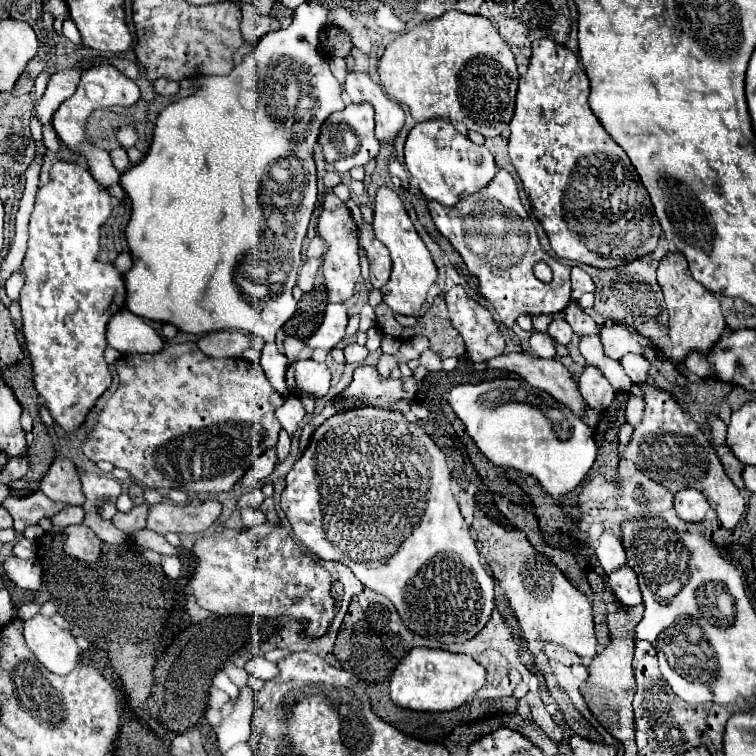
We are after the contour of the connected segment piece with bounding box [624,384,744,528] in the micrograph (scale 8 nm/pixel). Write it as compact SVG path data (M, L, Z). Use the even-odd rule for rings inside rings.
M638 386L644 390L646 410L642 424L636 426L632 440L624 450L624 458L630 458L648 478L666 486L670 492L678 492L684 488L702 492L710 508L718 514L720 522L726 528L734 528L744 514L744 500L740 498L740 490L732 484L732 480L728 480L710 440L674 396L670 396L668 392L660 392L654 386Z

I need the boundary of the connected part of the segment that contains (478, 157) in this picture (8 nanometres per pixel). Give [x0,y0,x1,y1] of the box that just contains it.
[404,118,498,206]

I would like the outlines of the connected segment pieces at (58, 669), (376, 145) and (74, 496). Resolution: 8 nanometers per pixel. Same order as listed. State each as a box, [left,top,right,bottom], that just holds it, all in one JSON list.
[[24,614,80,674],[320,104,382,174],[40,458,84,506]]

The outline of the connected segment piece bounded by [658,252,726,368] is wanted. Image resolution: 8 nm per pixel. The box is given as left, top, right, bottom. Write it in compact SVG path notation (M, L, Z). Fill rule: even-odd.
M668 252L660 264L658 264L658 284L664 292L664 300L666 300L666 308L670 314L670 340L672 340L672 354L670 360L680 368L680 362L688 356L690 350L698 350L698 352L708 352L712 348L712 344L724 334L726 322L720 310L718 300L706 290L702 288L702 284L698 284L688 270L688 264L684 260L684 256L680 256L678 252Z

